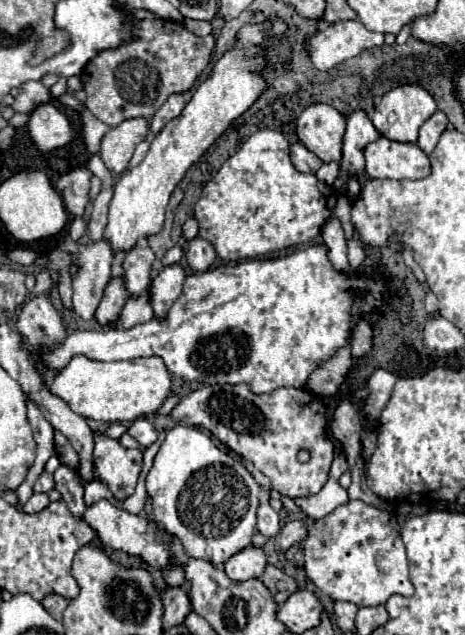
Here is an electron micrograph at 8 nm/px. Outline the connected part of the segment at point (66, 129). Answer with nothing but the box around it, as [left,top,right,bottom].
[29,104,73,152]

